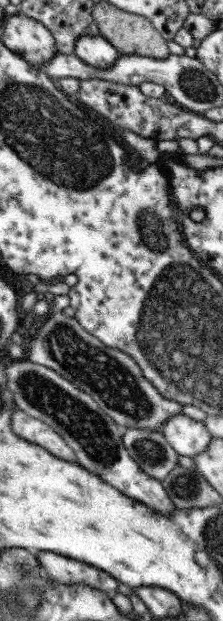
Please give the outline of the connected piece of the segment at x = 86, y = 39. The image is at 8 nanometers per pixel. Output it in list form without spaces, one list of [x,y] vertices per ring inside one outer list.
[[[101,34],[80,36],[75,43],[73,54],[84,63],[95,68],[109,68],[121,54]]]

